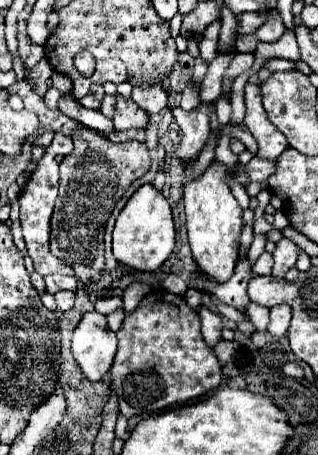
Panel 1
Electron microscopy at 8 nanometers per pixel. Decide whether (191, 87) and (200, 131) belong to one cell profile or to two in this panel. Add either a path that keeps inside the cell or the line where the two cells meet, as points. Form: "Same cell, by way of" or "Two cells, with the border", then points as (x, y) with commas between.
Two cells, with the border (177, 105), (180, 108), (182, 108), (182, 110), (190, 111), (200, 104)

